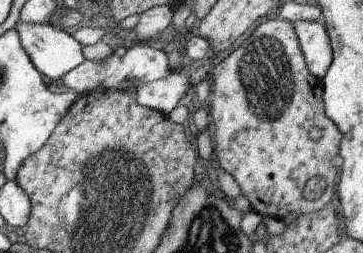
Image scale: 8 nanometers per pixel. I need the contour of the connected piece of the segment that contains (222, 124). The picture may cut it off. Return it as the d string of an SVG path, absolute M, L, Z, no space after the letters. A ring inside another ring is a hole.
M278 16L263 18L251 35L246 37L246 39L242 41L242 44L236 47L226 58L222 59L218 64L209 67L207 74L209 74L211 78L211 87L206 106L207 109L211 111L211 117L215 127L214 143L216 143L216 145L214 145L214 154L218 157L220 163L219 167L226 171L226 173L232 175L235 179L240 188L241 195L248 199L250 209L262 216L267 215L276 219L281 219L286 223L297 218L299 215L315 212L322 209L322 207L326 207L335 192L334 181L336 181L336 171L334 165L332 165L332 158L336 155L336 151L338 151L340 133L338 133L338 129L336 129L334 122L326 117L321 98L322 87L320 81L312 76L305 66L300 44L298 43L292 24ZM312 127L320 127L320 129L322 129L322 137L320 137L319 141L310 141L308 131L310 131ZM310 177L322 177L326 182L324 191L322 191L319 198L314 200L306 200L302 197L302 187L306 185L306 181L308 181Z

